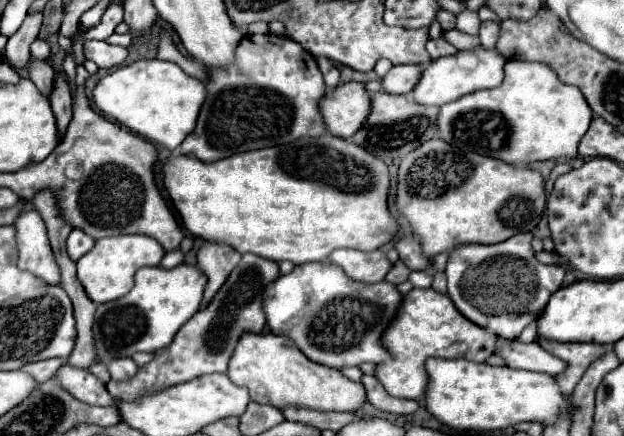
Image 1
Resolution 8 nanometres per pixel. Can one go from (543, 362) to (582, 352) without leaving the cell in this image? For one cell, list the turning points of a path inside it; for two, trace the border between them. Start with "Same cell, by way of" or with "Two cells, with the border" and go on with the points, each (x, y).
Two cells, with the border (535, 342), (548, 353), (558, 357), (558, 359), (562, 359), (566, 363), (566, 370), (562, 371), (562, 374), (553, 376)

